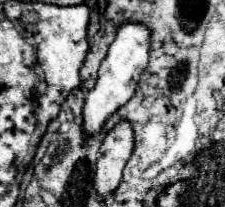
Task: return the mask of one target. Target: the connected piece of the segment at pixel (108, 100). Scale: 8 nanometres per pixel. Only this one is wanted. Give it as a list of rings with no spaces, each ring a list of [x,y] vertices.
[[[141,23],[123,25],[117,31],[115,41],[111,43],[109,53],[99,67],[99,79],[95,87],[87,93],[85,107],[83,107],[83,127],[81,127],[83,135],[87,137],[97,135],[105,127],[107,119],[113,113],[117,113],[135,95],[139,77],[147,67],[147,61],[149,61],[149,29],[145,29],[145,25]]]

